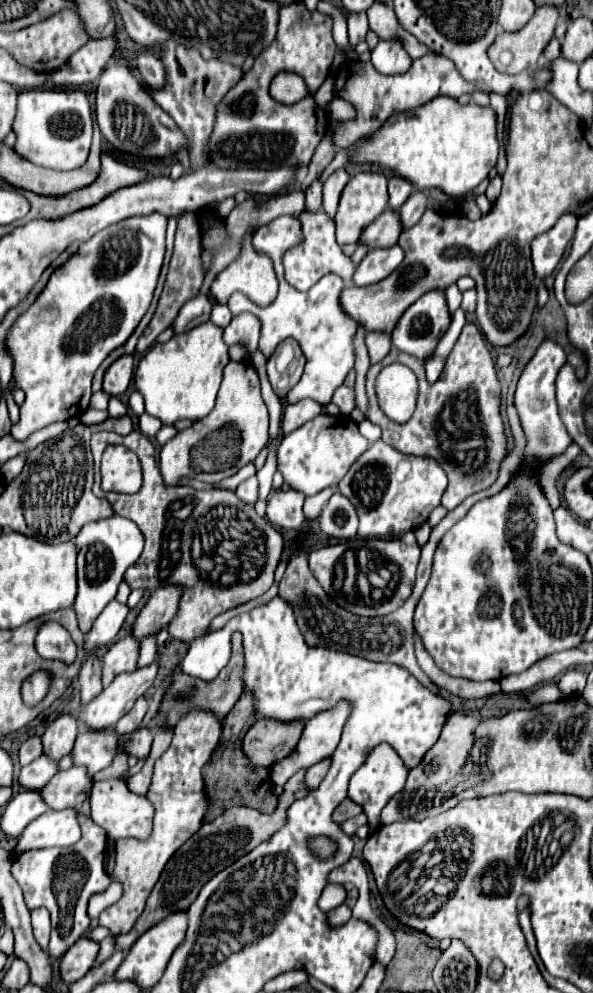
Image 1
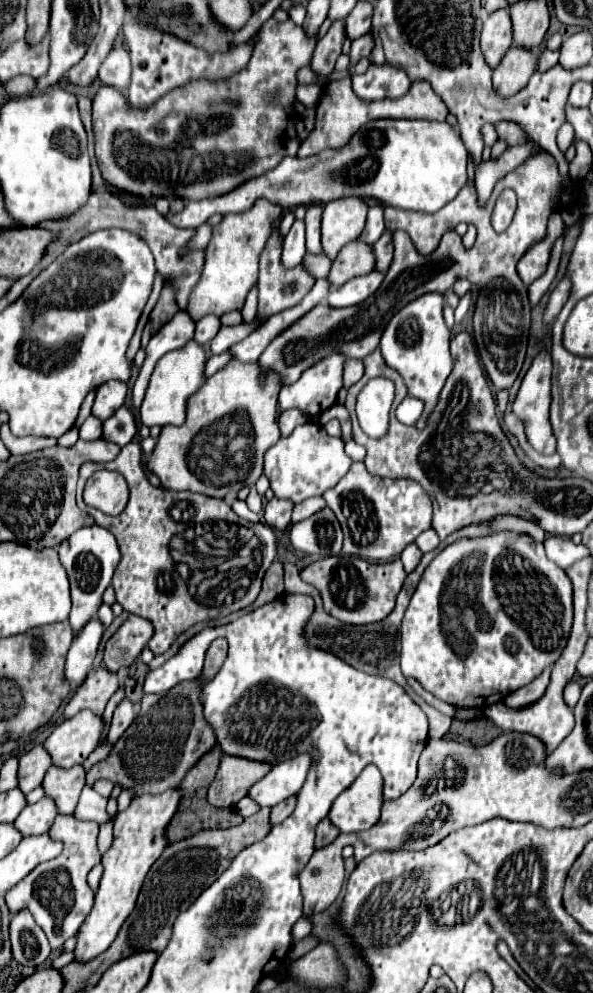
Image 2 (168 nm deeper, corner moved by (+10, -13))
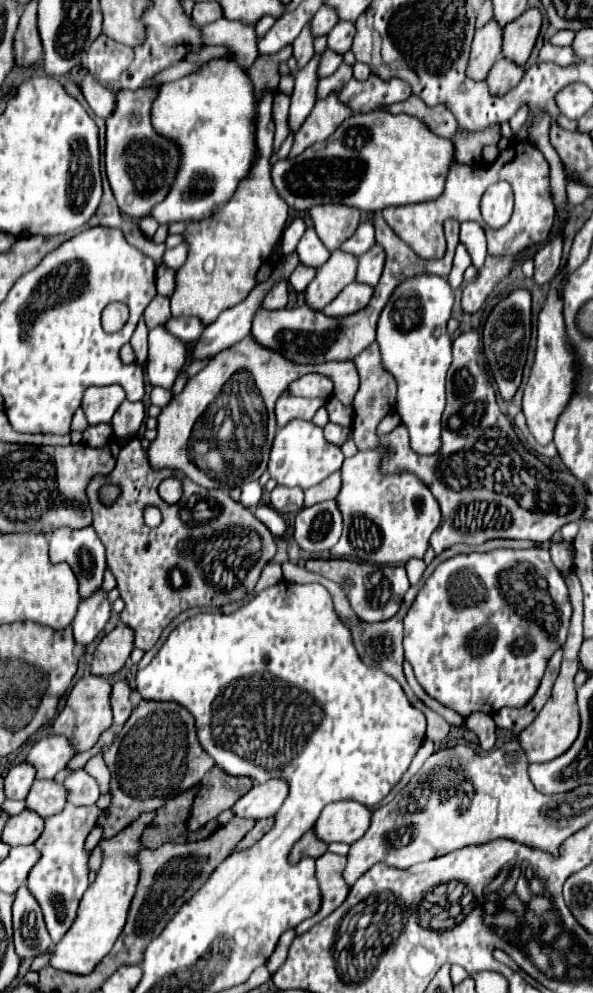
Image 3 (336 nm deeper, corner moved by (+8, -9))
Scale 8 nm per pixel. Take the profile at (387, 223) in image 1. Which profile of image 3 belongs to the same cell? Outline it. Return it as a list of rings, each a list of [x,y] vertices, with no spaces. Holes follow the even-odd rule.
[[[335,250],[329,260],[317,270],[315,280],[305,290],[305,300],[311,308],[323,310],[347,284],[357,276],[357,256]]]

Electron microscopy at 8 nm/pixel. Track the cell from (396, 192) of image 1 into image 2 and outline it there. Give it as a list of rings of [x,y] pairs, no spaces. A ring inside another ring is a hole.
[[[373,206],[373,208],[369,208],[367,224],[365,224],[365,230],[363,230],[363,234],[359,236],[359,240],[365,242],[365,244],[375,244],[375,242],[381,238],[383,232],[385,232],[383,208],[381,208],[381,206]]]

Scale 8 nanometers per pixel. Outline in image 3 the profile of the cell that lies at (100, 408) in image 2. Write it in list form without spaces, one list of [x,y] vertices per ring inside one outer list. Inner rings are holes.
[[[91,386],[85,390],[85,398],[81,402],[81,408],[89,420],[89,424],[99,422],[111,422],[115,410],[125,400],[125,390],[121,386]]]

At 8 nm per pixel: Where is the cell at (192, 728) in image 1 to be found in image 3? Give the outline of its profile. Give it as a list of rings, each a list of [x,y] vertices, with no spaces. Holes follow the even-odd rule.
[[[141,812],[137,820],[133,820],[125,830],[115,834],[113,838],[101,838],[99,848],[103,852],[103,864],[97,872],[95,882],[85,892],[77,918],[65,938],[55,944],[51,966],[57,970],[73,972],[73,974],[89,974],[103,956],[109,954],[117,936],[125,926],[125,918],[129,912],[129,904],[135,896],[137,880],[139,880],[139,860],[137,854],[143,850],[141,834],[153,822],[153,812]]]

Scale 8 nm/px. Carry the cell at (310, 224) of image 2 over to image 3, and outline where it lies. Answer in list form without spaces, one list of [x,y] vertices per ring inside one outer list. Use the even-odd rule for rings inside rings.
[[[309,226],[305,230],[305,234],[303,234],[303,238],[299,240],[297,254],[301,258],[301,264],[313,266],[313,268],[319,268],[331,256],[331,252],[323,246],[323,242],[319,240],[319,236],[315,234],[313,226]]]

